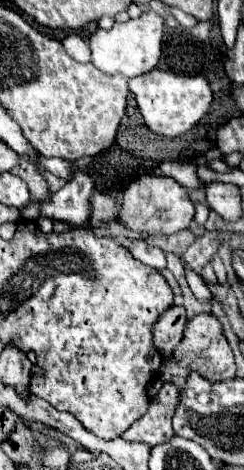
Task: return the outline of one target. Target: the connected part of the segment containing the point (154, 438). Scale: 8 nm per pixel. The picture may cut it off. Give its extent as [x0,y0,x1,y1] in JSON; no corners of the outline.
[120,383,180,445]

